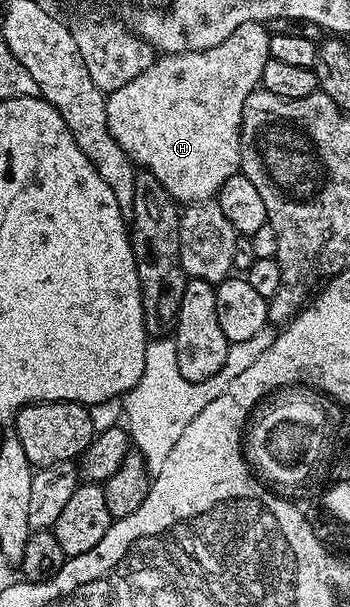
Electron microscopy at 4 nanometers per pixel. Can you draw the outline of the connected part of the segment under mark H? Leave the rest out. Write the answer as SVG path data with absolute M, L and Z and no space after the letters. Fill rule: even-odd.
M243 22L243 26L239 26L239 30L235 30L235 34L231 34L231 38L227 38L223 42L219 42L219 46L211 46L211 50L199 50L198 52L174 52L172 54L161 54L154 59L151 66L147 66L147 70L143 70L143 74L139 74L139 78L131 78L131 82L127 82L127 86L119 86L119 90L108 93L105 101L107 102L107 126L111 130L111 134L115 138L115 142L119 142L119 146L123 146L123 150L133 159L134 165L138 169L151 173L155 178L159 178L159 182L167 190L167 194L171 194L173 199L182 205L188 206L198 204L200 200L211 200L220 192L223 182L227 182L227 178L238 175L241 170L241 119L243 118L243 102L247 102L247 98L251 93L258 91L261 75L263 74L263 66L267 66L269 61L269 37L270 29L265 24L259 22Z

